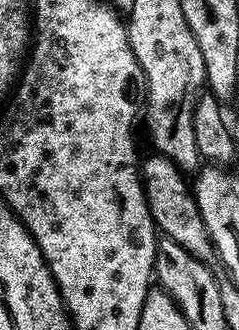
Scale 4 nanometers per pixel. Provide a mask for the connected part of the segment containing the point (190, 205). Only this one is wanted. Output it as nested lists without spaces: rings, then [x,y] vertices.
[[[155,152],[152,155],[146,161],[145,159],[142,161],[139,171],[145,188],[148,210],[152,215],[154,225],[166,239],[183,246],[193,257],[210,263],[215,256],[213,244],[209,240],[202,215],[199,214],[196,197],[193,195],[188,182],[186,184],[183,178],[182,169],[178,168],[173,160],[167,159],[161,153]]]

